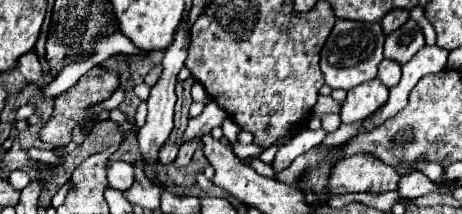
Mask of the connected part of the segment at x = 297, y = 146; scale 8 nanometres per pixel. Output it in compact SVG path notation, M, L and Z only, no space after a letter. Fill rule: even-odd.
M301 127L291 130L291 136L294 137L288 145L284 145L282 149L276 153L276 159L274 159L274 165L272 165L274 171L276 171L276 169L284 169L292 159L295 159L302 153L306 153L310 147L320 145L320 143L324 141L324 137L328 135L328 131L324 131L324 129L318 129L318 131L304 129L302 133L299 133L301 130Z

